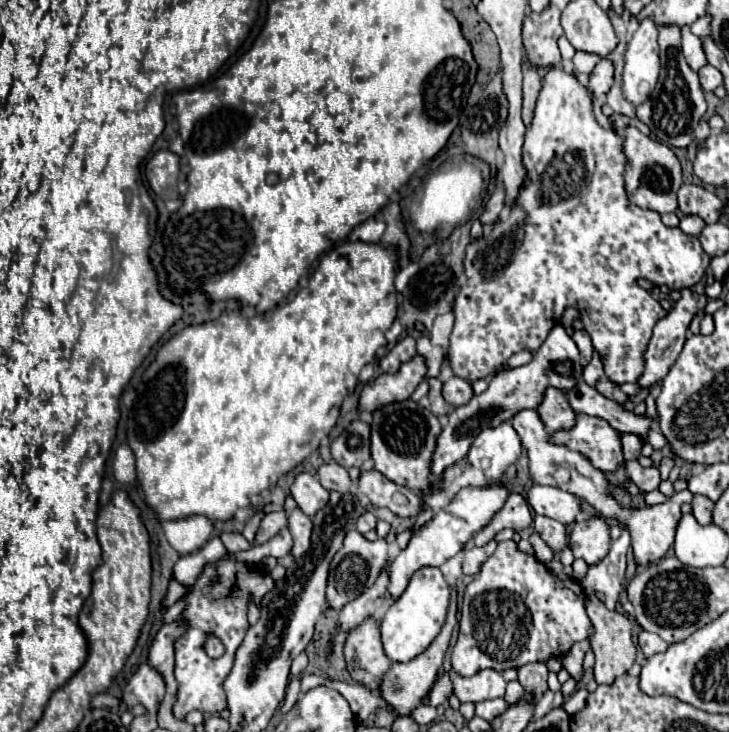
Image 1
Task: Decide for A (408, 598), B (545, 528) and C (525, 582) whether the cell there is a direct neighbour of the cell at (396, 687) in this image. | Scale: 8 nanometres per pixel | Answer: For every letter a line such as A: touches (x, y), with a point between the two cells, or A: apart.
A: touches (434, 638)
B: apart
C: touches (458, 612)

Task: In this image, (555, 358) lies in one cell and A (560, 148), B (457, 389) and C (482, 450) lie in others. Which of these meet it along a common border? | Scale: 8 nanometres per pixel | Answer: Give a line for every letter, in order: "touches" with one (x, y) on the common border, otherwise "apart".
A: touches (547, 335)
B: touches (465, 403)
C: touches (482, 430)

